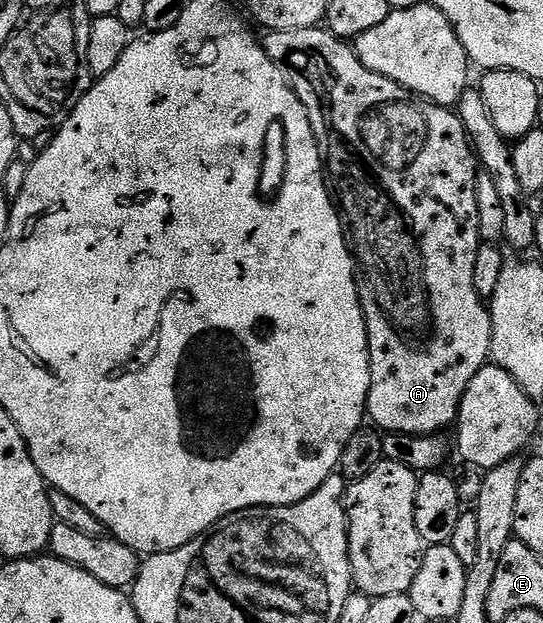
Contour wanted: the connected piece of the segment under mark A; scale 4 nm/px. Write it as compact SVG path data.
M312 28L310 30L273 30L270 31L262 39L265 52L269 56L269 60L273 60L273 64L277 64L283 69L283 75L288 84L293 88L295 95L301 100L301 104L305 104L305 112L311 121L311 127L315 133L315 139L319 145L319 155L323 158L323 168L327 185L331 192L331 197L339 211L339 218L343 221L343 233L347 235L347 244L351 247L351 256L355 260L355 268L357 271L357 281L359 284L359 299L363 305L363 315L365 316L365 324L367 325L367 343L369 344L369 356L371 357L371 383L369 384L369 396L367 397L366 417L371 418L377 425L387 434L429 434L438 435L439 430L443 430L447 425L454 423L459 417L459 405L465 396L465 388L469 388L469 380L473 380L473 376L477 376L477 372L481 372L483 366L488 365L491 357L491 341L493 340L493 324L491 323L491 312L488 303L477 292L477 288L473 284L473 263L477 261L477 252L481 245L479 237L479 225L477 224L477 180L481 173L481 167L475 157L475 151L471 148L471 140L467 137L467 129L461 124L458 113L454 109L438 106L435 102L428 102L427 99L419 97L411 90L406 90L404 86L399 86L393 80L389 80L385 76L381 76L377 72L373 72L369 68L365 68L365 64L361 64L361 60L355 55L354 49L344 39L335 37L330 30L326 28Z

